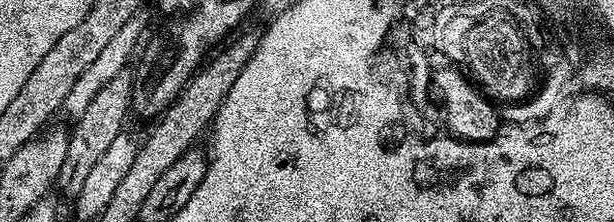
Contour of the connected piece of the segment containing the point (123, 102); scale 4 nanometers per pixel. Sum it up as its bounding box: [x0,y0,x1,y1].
[57,69,133,197]

